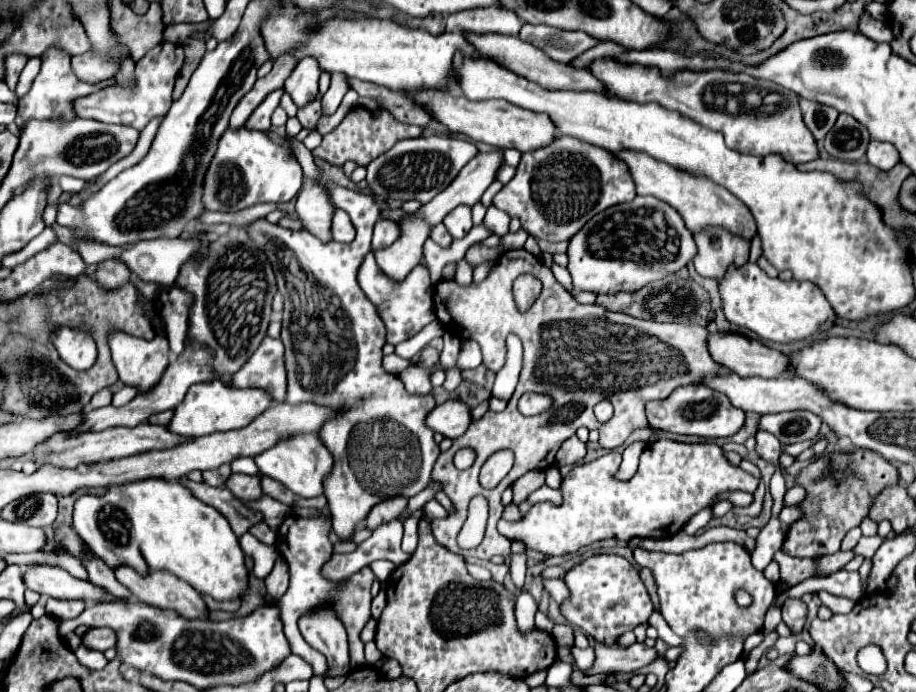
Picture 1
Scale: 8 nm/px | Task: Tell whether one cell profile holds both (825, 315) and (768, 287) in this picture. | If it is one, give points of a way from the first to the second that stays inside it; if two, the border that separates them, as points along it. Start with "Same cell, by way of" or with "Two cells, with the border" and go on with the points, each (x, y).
Same cell, by way of (788, 305)

